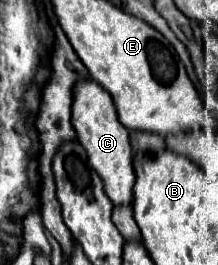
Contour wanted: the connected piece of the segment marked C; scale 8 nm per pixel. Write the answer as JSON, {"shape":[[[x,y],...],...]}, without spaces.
{"shape":[[[80,81],[74,87],[74,105],[72,105],[72,125],[78,133],[80,145],[86,149],[88,161],[94,167],[94,171],[104,181],[104,191],[108,199],[114,203],[114,207],[130,205],[132,203],[132,189],[134,189],[134,167],[132,167],[132,147],[128,139],[126,127],[118,123],[114,103],[110,95],[98,87],[98,83],[92,81]]]}

